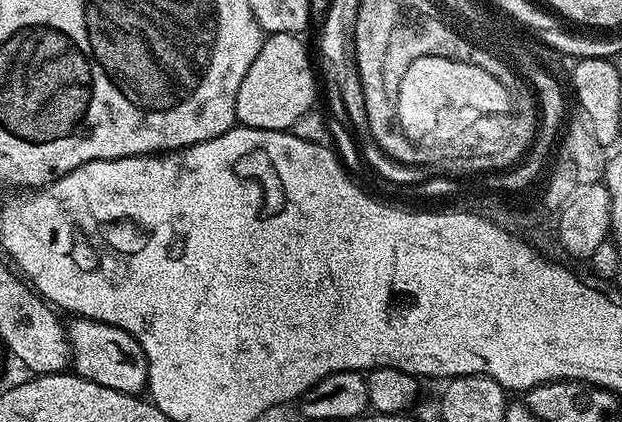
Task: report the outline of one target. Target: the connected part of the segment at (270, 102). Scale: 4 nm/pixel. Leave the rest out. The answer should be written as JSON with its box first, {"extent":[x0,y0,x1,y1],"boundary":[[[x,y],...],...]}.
{"extent":[236,34,314,131],"boundary":[[[271,34],[252,60],[252,68],[236,92],[236,119],[257,130],[289,131],[300,116],[311,113],[314,102],[314,70],[303,39],[297,34]]]}

